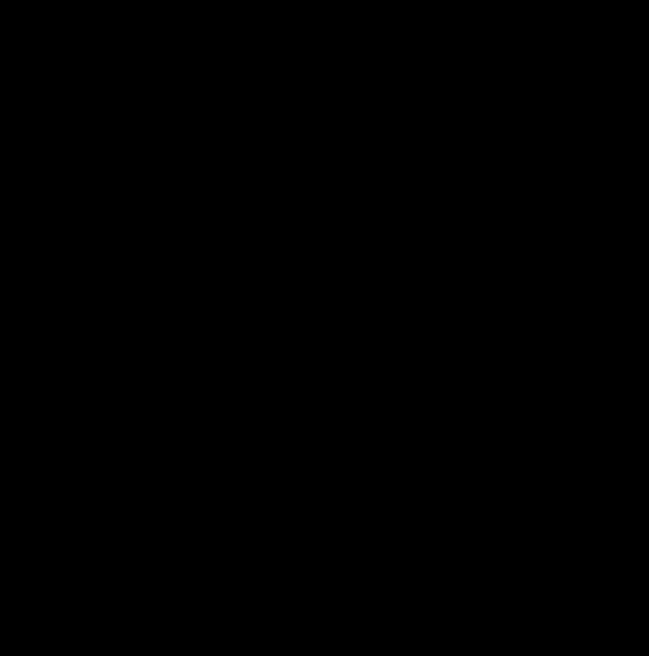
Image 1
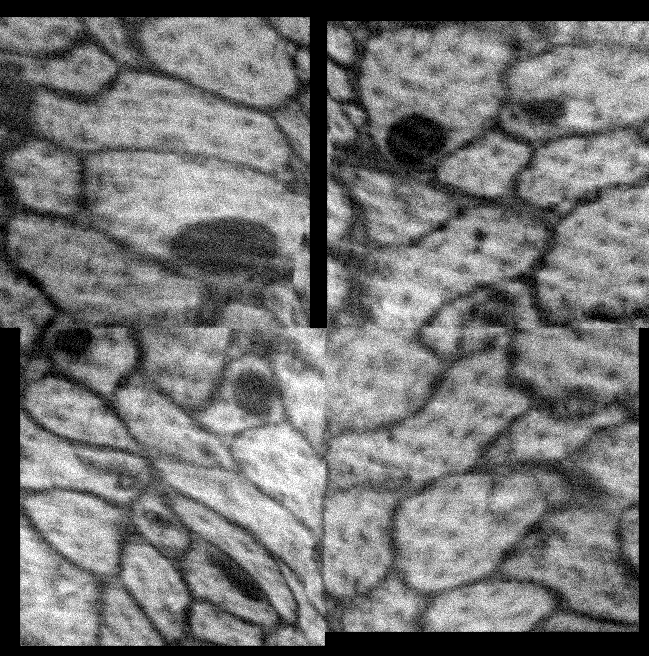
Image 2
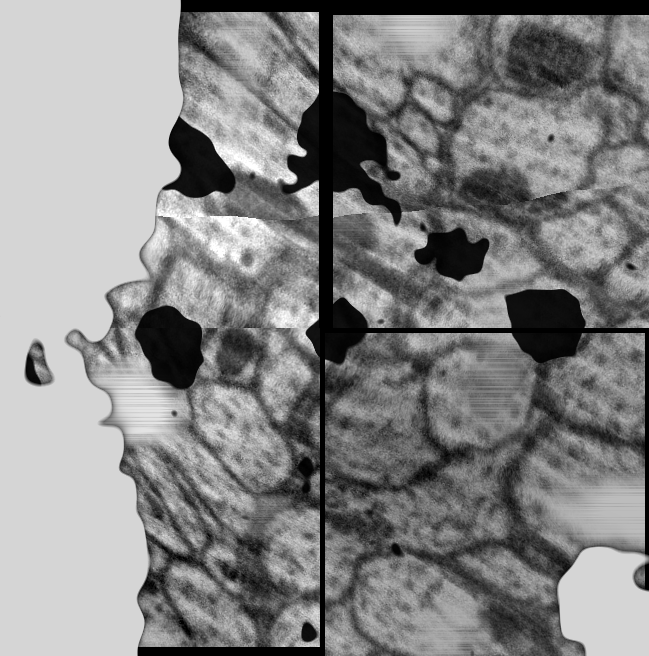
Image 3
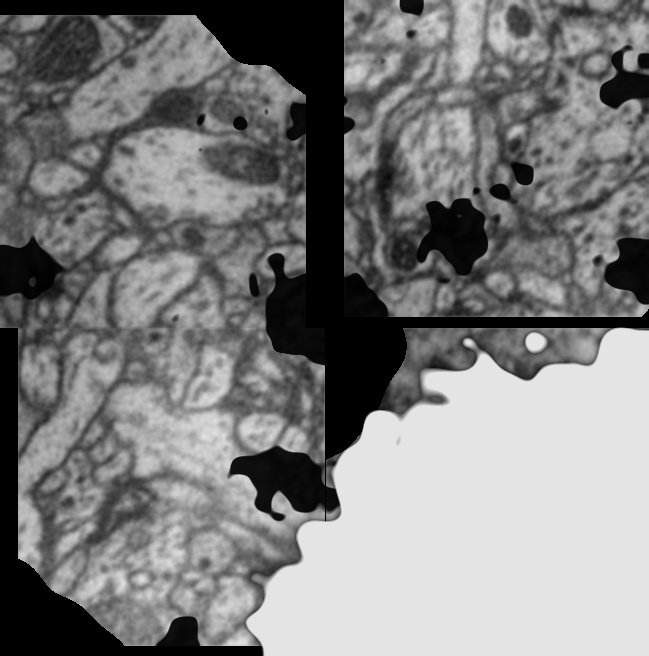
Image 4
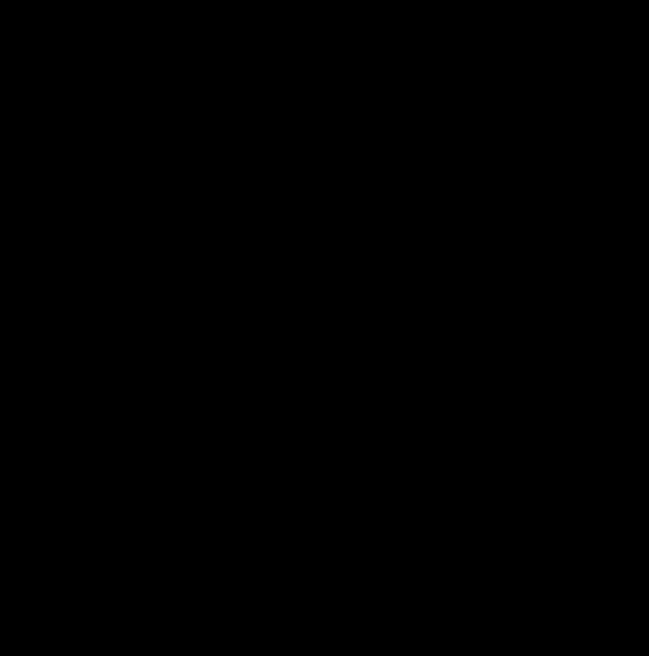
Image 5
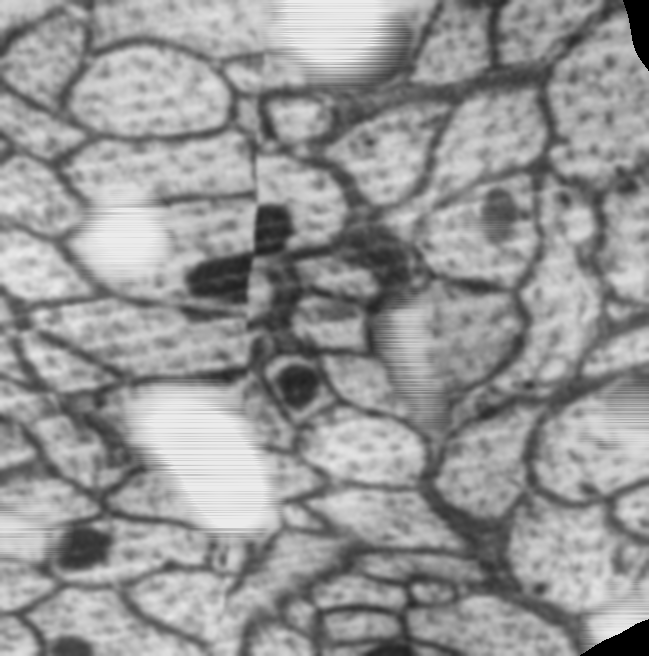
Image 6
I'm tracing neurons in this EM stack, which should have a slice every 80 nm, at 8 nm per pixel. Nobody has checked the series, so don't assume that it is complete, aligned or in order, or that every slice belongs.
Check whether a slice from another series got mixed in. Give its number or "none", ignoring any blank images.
4

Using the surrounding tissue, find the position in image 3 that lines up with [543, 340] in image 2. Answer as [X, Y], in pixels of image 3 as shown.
[523, 481]

